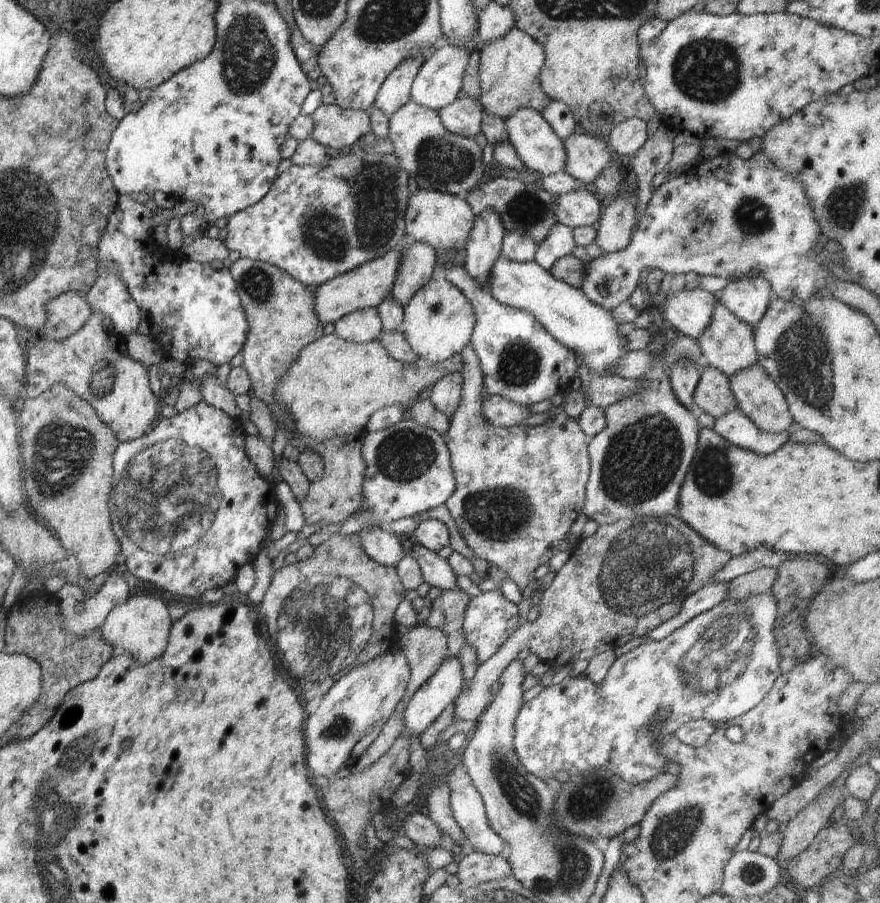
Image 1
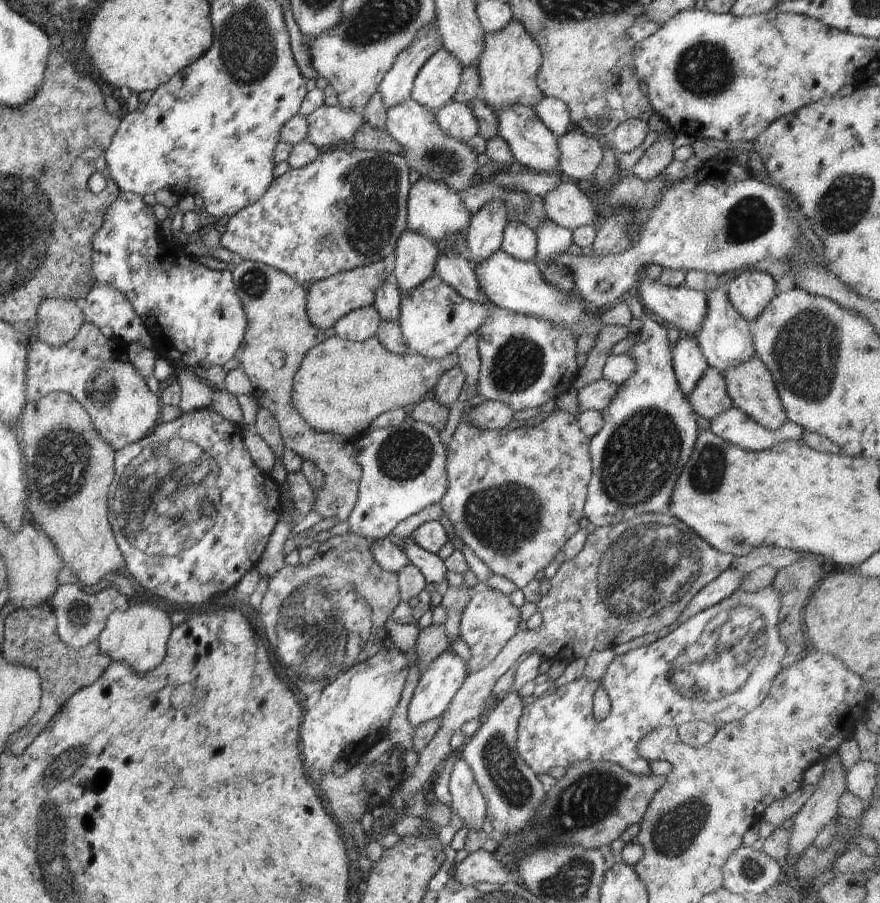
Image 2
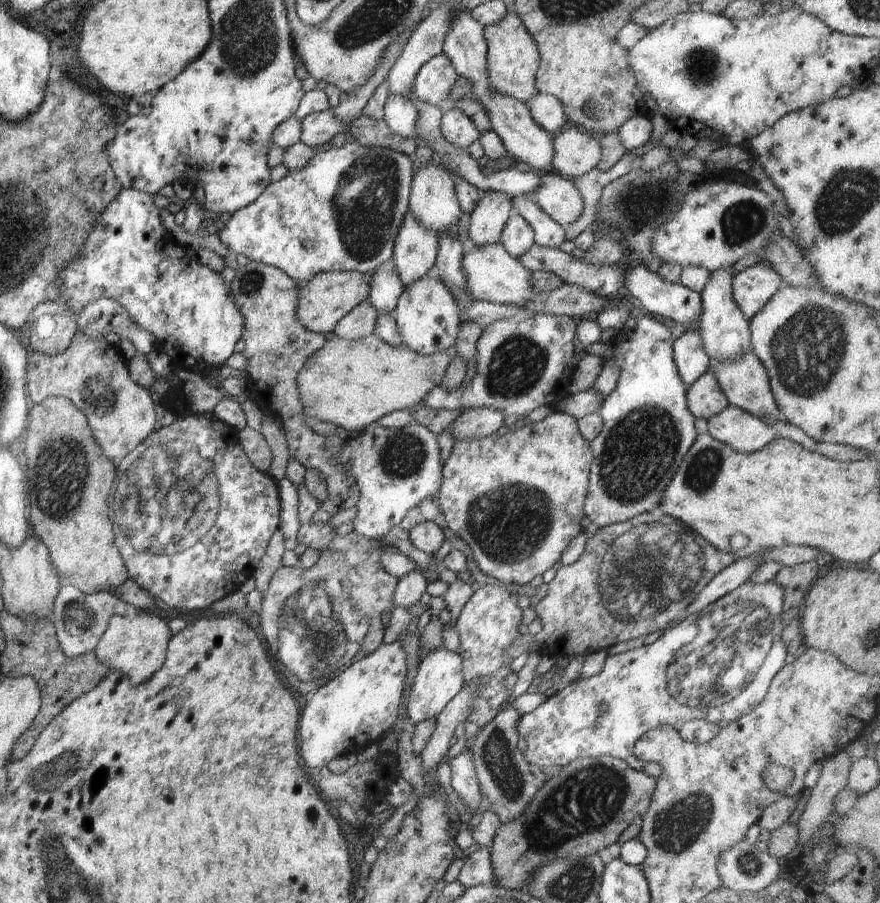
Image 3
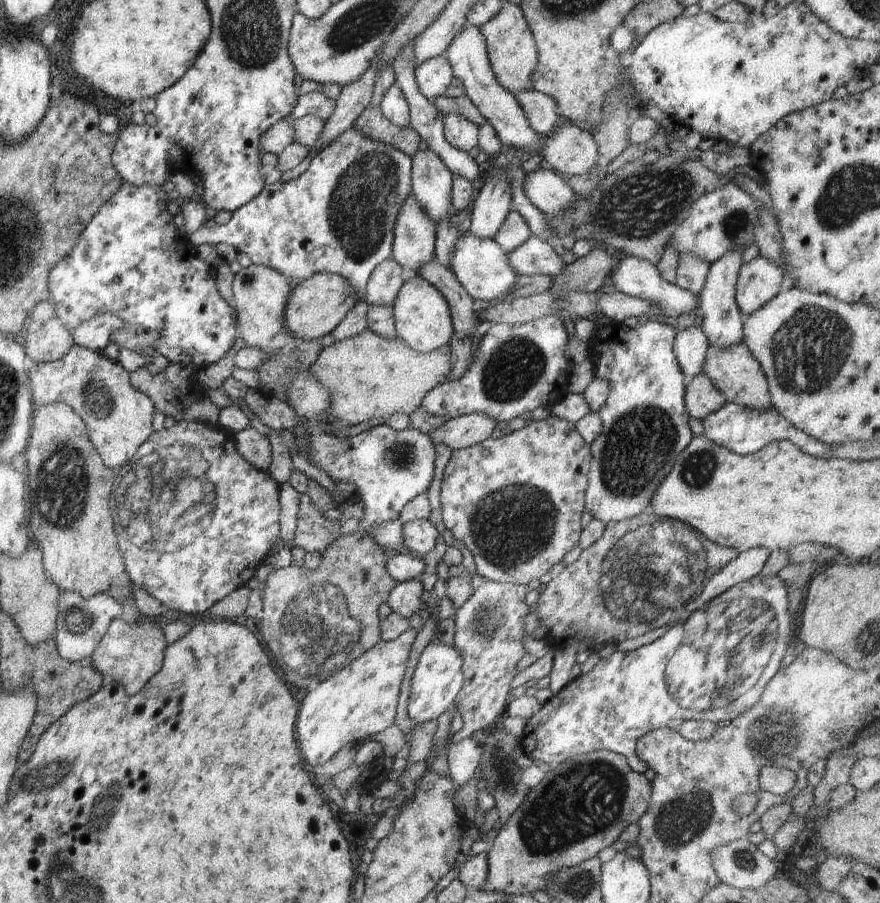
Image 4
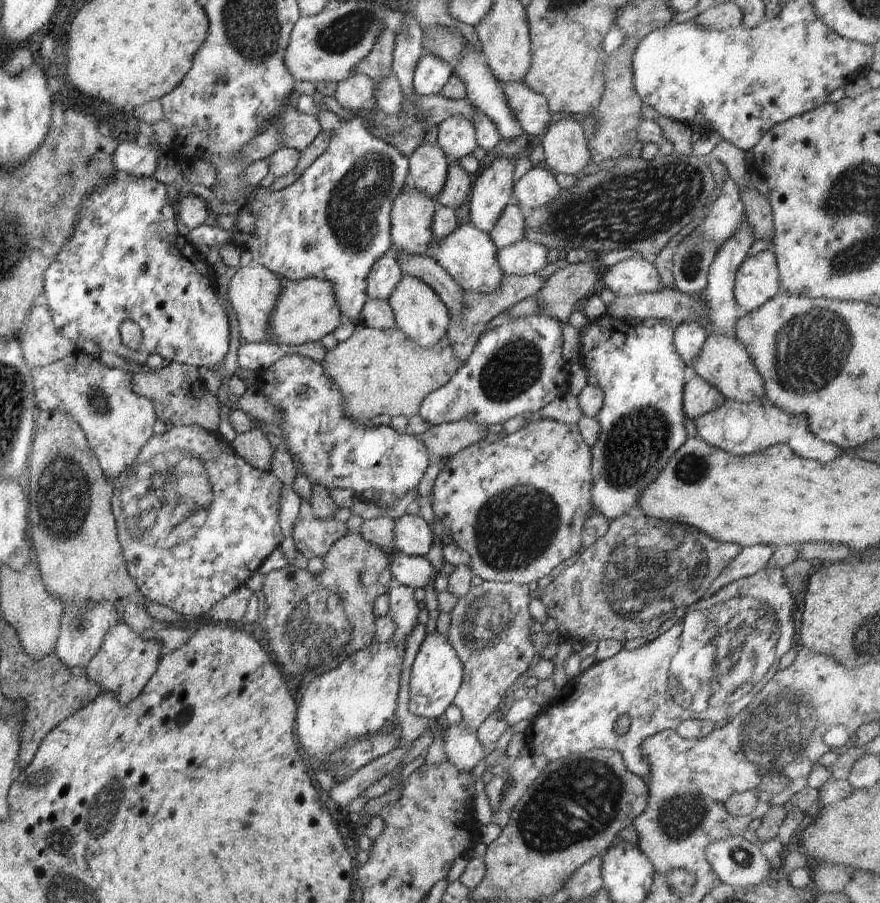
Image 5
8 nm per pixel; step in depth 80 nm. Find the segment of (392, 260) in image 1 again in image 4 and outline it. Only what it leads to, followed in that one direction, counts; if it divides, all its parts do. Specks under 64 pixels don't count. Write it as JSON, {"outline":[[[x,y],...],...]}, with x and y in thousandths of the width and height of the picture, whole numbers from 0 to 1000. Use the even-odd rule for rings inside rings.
{"outline":[[[364,302],[347,311],[334,313],[325,333],[322,357],[336,374],[347,378],[361,378],[375,370],[391,354],[397,343],[407,334],[401,320],[392,308]]]}

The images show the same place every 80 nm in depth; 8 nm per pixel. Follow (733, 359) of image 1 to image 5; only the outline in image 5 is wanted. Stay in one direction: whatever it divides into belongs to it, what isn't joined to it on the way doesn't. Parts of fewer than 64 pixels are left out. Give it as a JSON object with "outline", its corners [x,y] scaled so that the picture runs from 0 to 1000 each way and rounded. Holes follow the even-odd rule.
{"outline":[[[848,244],[838,252],[833,260],[830,260],[830,264],[825,265],[825,268],[822,268],[822,271],[813,281],[803,306],[803,319],[798,324],[800,332],[808,341],[805,350],[810,359],[807,370],[823,369],[831,373],[835,372],[834,360],[843,344],[833,327],[834,309],[843,289],[850,283],[850,277],[852,277],[858,265],[856,252]]]}

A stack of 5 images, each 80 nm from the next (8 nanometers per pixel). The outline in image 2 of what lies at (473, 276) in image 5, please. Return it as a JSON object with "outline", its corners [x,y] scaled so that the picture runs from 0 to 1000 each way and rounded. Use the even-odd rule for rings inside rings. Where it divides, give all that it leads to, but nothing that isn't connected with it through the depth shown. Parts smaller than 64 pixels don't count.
{"outline":[[[569,275],[557,282],[551,289],[538,295],[541,310],[552,327],[564,339],[607,349],[625,355],[635,364],[645,364],[657,377],[664,369],[670,369],[674,373],[682,372],[682,364],[686,359],[683,357],[683,343],[664,337],[659,331],[652,331],[647,323],[638,322],[616,308],[615,297],[605,289],[592,289],[575,281]]]}

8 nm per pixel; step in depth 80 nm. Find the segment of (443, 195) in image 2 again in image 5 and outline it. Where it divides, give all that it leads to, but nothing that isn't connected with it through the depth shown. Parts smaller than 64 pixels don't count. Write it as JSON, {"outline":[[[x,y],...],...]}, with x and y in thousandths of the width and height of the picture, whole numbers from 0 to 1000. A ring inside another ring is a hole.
{"outline":[[[480,158],[463,174],[467,205],[486,214],[495,224],[507,199],[511,176],[495,158]]]}

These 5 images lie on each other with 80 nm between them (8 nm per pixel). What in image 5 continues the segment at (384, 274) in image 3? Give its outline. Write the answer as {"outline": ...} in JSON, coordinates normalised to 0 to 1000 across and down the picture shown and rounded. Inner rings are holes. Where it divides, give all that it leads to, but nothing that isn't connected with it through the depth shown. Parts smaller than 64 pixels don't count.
{"outline":[[[436,282],[428,286],[417,306],[418,330],[440,333],[458,302],[445,285]]]}

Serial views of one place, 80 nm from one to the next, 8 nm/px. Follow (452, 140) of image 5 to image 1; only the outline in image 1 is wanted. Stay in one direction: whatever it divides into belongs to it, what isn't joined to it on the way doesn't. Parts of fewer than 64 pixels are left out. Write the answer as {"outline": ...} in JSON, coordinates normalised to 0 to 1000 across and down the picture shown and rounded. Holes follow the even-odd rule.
{"outline":[[[518,110],[497,123],[505,142],[514,148],[531,154],[536,154],[545,148],[549,117],[544,110]]]}

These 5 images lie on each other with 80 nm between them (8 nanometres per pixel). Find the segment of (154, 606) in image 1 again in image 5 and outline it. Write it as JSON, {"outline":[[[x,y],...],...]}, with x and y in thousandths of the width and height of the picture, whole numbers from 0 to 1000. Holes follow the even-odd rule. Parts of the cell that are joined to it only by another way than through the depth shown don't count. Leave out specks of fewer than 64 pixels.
{"outline":[[[134,688],[128,691],[117,707],[115,720],[105,728],[97,743],[116,766],[127,767],[138,781],[150,777],[164,764],[166,756],[180,742],[182,729],[188,719],[170,703],[155,702],[145,692]]]}

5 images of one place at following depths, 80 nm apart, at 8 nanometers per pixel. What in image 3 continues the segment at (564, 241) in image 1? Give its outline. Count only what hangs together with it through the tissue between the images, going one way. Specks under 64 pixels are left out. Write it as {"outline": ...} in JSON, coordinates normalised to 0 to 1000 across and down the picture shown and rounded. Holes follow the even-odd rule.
{"outline":[[[592,215],[581,218],[582,234],[593,238],[605,251],[608,268],[620,275],[634,276],[643,266],[642,252],[636,250],[626,239],[623,239],[606,221],[602,216]]]}

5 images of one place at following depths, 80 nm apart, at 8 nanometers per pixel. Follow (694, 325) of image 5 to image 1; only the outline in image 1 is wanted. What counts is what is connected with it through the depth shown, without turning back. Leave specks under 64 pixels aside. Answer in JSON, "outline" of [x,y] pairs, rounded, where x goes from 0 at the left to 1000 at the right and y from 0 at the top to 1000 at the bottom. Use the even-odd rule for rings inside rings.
{"outline":[[[770,398],[759,412],[769,442],[792,463],[798,455],[790,449],[788,436],[797,416],[794,405],[784,398]]]}

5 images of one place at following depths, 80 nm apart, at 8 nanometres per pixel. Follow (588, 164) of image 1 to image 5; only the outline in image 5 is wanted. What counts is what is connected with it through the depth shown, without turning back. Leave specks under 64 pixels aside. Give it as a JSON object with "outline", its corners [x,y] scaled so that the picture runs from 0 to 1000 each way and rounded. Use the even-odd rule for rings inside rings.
{"outline":[[[645,128],[632,130],[627,137],[623,140],[616,159],[619,168],[618,183],[631,193],[639,192],[658,196],[661,194],[661,186],[672,179],[672,171],[657,131]]]}

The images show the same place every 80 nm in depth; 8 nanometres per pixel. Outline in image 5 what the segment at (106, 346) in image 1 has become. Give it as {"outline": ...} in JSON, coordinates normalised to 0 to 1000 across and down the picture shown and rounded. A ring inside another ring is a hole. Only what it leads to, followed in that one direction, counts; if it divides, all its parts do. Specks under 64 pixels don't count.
{"outline":[[[91,389],[78,392],[75,396],[56,404],[35,408],[34,414],[38,419],[43,454],[64,455],[83,462],[93,473],[101,495],[113,509],[118,527],[128,533],[136,532],[138,525],[153,514],[161,495],[175,482],[173,472],[178,464],[173,445],[166,440],[150,434],[148,414],[142,410],[117,404],[113,398]]]}

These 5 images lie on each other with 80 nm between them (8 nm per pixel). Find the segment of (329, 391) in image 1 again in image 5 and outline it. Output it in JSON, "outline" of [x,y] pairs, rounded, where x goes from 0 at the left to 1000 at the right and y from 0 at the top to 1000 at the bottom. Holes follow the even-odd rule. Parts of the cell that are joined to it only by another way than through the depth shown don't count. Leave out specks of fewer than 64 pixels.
{"outline":[[[409,359],[395,377],[384,380],[373,389],[365,401],[372,417],[375,417],[392,443],[392,457],[411,471],[425,461],[458,461],[465,464],[474,458],[482,440],[511,423],[514,415],[523,408],[524,399],[517,395],[509,371],[491,383],[478,384],[466,377],[451,361],[444,364],[426,364]]]}

